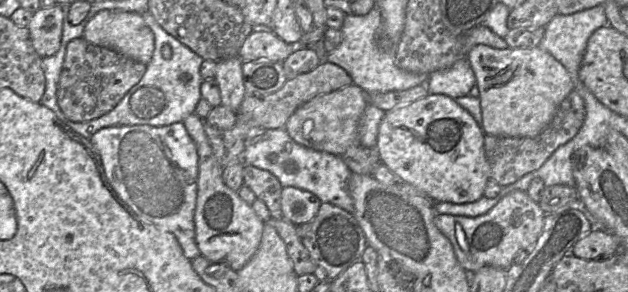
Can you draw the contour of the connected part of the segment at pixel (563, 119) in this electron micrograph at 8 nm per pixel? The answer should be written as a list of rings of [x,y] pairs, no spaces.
[[[572,90],[558,107],[550,124],[536,137],[499,137],[485,135],[484,149],[490,165],[490,179],[501,187],[517,182],[525,175],[537,171],[562,145],[580,130],[585,119],[585,106],[579,94]]]

